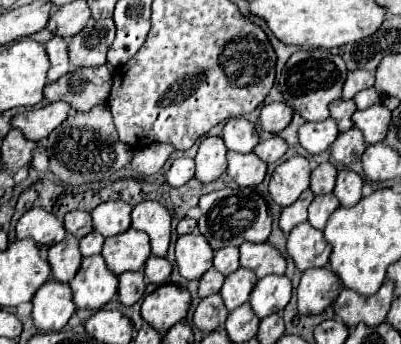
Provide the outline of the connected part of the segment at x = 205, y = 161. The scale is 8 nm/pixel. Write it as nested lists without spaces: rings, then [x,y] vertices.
[[[205,137],[195,155],[195,165],[197,165],[195,179],[199,179],[201,183],[211,183],[219,179],[227,169],[225,153],[227,149],[221,137]]]

